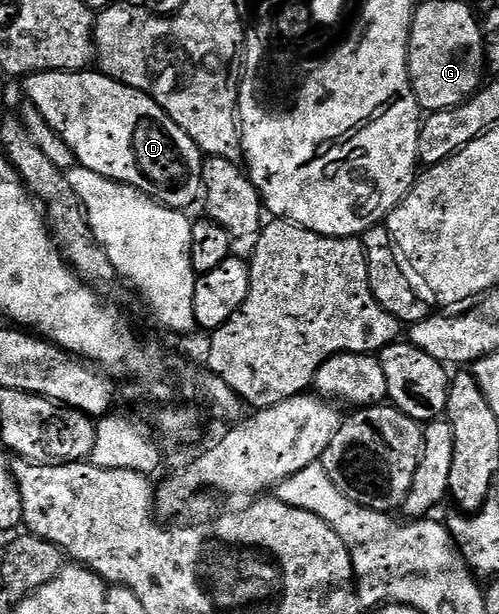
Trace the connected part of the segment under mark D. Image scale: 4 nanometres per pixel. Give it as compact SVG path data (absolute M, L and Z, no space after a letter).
M87 68L85 70L44 70L41 74L32 74L25 79L26 94L30 97L32 105L38 109L38 114L45 125L50 126L61 138L64 144L68 144L68 148L74 154L75 163L84 168L88 168L92 172L96 172L100 176L112 179L113 182L123 182L125 186L134 186L137 190L144 194L150 195L155 202L161 206L170 206L173 210L185 211L186 206L190 206L194 201L199 201L200 195L203 193L202 189L202 163L204 155L198 146L192 140L192 136L188 136L188 132L184 132L184 128L180 128L180 124L176 124L166 115L164 108L160 108L160 104L156 104L156 100L145 94L142 90L137 90L131 86L126 86L122 82L118 82L114 78L109 78L106 74L95 72L93 69Z

